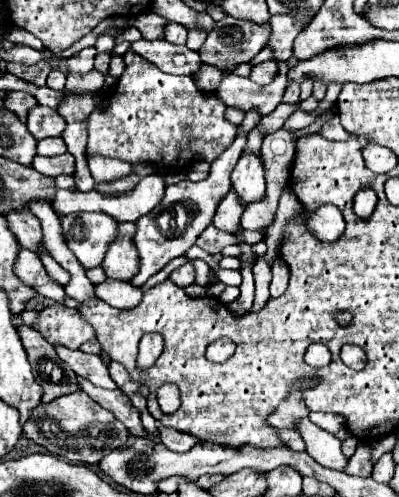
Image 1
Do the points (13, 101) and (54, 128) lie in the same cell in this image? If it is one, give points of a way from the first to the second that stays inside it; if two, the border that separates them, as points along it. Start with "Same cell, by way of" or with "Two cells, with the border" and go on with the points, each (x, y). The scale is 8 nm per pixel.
Two cells, with the border (26, 122), (28, 111), (30, 111), (32, 107), (35, 107), (35, 104), (37, 104)

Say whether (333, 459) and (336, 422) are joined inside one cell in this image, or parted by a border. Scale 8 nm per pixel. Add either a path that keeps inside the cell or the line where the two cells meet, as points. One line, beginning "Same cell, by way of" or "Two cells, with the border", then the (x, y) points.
Two cells, with the border (308, 417), (312, 423), (321, 427), (324, 431), (336, 434)

